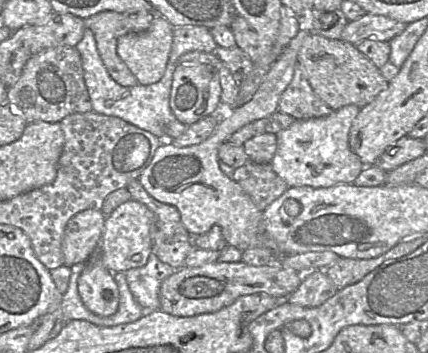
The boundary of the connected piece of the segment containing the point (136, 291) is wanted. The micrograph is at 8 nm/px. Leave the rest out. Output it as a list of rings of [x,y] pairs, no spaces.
[[[151,252],[147,262],[139,268],[130,269],[125,273],[125,279],[131,294],[144,311],[160,310],[159,290],[161,283],[175,270],[161,262]]]

